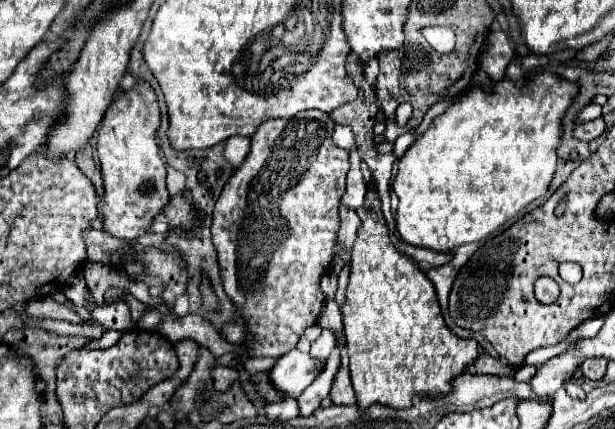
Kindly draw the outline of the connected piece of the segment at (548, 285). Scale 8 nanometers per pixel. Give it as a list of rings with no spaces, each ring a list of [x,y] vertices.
[[[542,276],[542,278],[538,278],[538,280],[534,282],[534,294],[536,294],[538,302],[548,304],[548,302],[552,302],[552,300],[558,298],[560,290],[558,290],[558,284],[556,284],[552,278]]]

